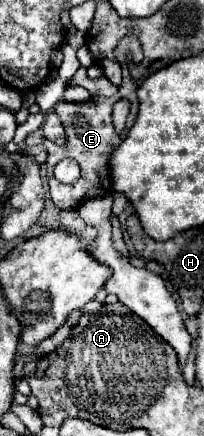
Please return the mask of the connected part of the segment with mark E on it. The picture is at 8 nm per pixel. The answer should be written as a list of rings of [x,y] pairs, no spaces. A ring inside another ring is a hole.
[[[124,36],[118,46],[114,48],[114,54],[117,61],[122,66],[122,83],[119,86],[118,92],[112,98],[90,98],[86,102],[78,102],[78,104],[70,104],[70,102],[58,102],[54,106],[54,112],[58,114],[58,118],[62,120],[62,126],[66,130],[66,148],[52,144],[50,140],[44,142],[46,152],[48,152],[48,160],[46,160],[46,176],[48,176],[48,186],[50,186],[50,198],[52,202],[62,208],[62,210],[70,210],[72,206],[78,206],[94,196],[106,196],[112,194],[112,180],[110,180],[110,172],[108,172],[108,160],[110,154],[114,152],[114,148],[126,138],[130,126],[134,124],[136,112],[138,112],[138,98],[136,98],[136,90],[138,84],[130,78],[128,72],[127,56],[131,55],[132,62],[139,64],[144,58],[140,41],[136,36]],[[118,100],[128,100],[130,102],[130,114],[126,120],[126,128],[122,132],[116,132],[114,124],[112,124],[112,106]],[[64,158],[72,158],[78,162],[80,166],[80,180],[76,180],[74,184],[60,184],[54,178],[54,166],[64,160]]]

